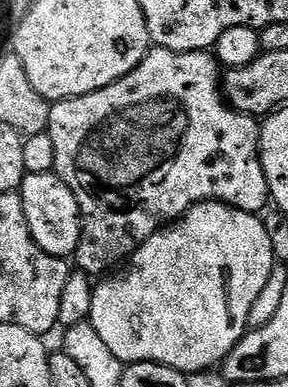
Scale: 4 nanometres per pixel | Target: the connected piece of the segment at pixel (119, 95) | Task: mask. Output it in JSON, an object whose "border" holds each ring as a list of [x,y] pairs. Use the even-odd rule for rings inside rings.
{"border":[[[155,47],[148,52],[136,69],[129,71],[129,75],[117,79],[117,83],[109,87],[101,87],[101,91],[93,91],[84,97],[70,97],[64,101],[54,102],[51,105],[51,114],[47,124],[47,132],[53,139],[53,151],[57,151],[54,172],[59,174],[62,181],[69,187],[69,191],[73,191],[79,204],[79,213],[83,216],[83,237],[79,240],[79,246],[73,254],[74,264],[88,275],[103,272],[106,274],[122,266],[158,229],[170,225],[173,221],[178,221],[195,205],[200,205],[203,201],[219,201],[223,205],[232,205],[235,209],[246,213],[262,214],[262,209],[269,205],[269,194],[265,171],[261,167],[259,158],[260,128],[260,122],[256,118],[248,113],[238,113],[227,104],[221,92],[221,66],[218,60],[207,51],[178,53]]]}

